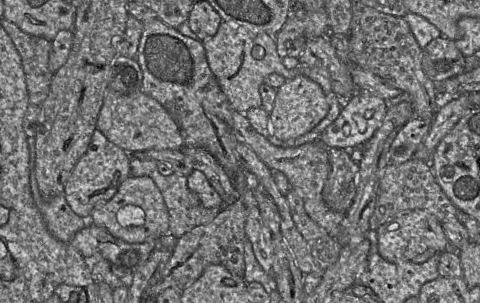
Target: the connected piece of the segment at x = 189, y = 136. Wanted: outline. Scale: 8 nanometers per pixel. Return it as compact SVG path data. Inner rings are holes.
M158 17L143 20L136 60L142 71L142 91L157 100L177 123L184 145L210 153L229 174L237 197L246 207L245 233L262 269L272 275L274 250L272 232L265 224L254 197L254 183L235 154L238 141L232 132L233 109L211 72L203 42L187 37Z

